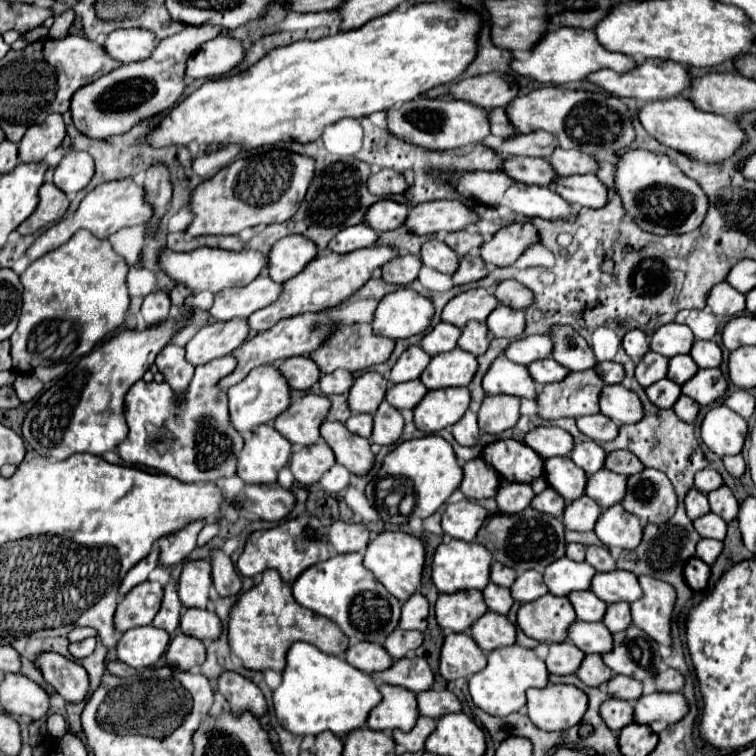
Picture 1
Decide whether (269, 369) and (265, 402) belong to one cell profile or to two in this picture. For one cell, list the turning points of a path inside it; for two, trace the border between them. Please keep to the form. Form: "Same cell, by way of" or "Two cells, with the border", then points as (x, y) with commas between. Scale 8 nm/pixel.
Same cell, by way of (267, 386)

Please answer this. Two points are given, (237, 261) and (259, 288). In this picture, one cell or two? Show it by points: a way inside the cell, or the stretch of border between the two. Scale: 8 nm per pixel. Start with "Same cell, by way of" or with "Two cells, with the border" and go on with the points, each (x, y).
Two cells, with the border (215, 294), (224, 289), (245, 286), (245, 284), (249, 284), (249, 282), (252, 282), (257, 276), (265, 272)

